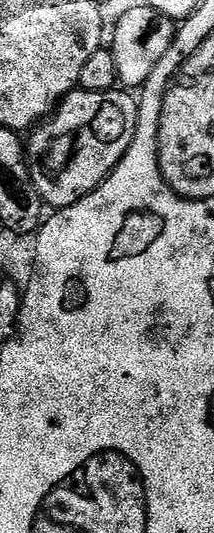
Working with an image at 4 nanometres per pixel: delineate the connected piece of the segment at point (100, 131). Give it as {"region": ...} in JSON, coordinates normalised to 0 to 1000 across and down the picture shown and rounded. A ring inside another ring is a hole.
{"region":[[[533,165],[505,174],[421,174],[411,167],[318,174],[276,191],[271,205],[215,221],[117,265],[154,347],[173,351],[206,386],[257,396],[318,392],[341,381],[416,368],[565,306],[565,298],[603,283],[640,253],[645,236],[650,193],[607,173]]]}

